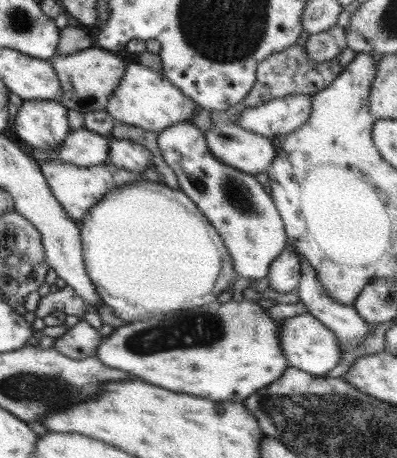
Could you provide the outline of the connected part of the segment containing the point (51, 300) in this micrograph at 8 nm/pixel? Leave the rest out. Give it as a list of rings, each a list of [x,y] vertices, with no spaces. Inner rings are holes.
[[[65,286],[59,288],[55,293],[49,292],[48,295],[40,297],[38,307],[34,312],[36,317],[43,319],[52,311],[62,311],[66,315],[80,315],[84,317],[84,314],[90,311],[90,308],[73,288]]]

